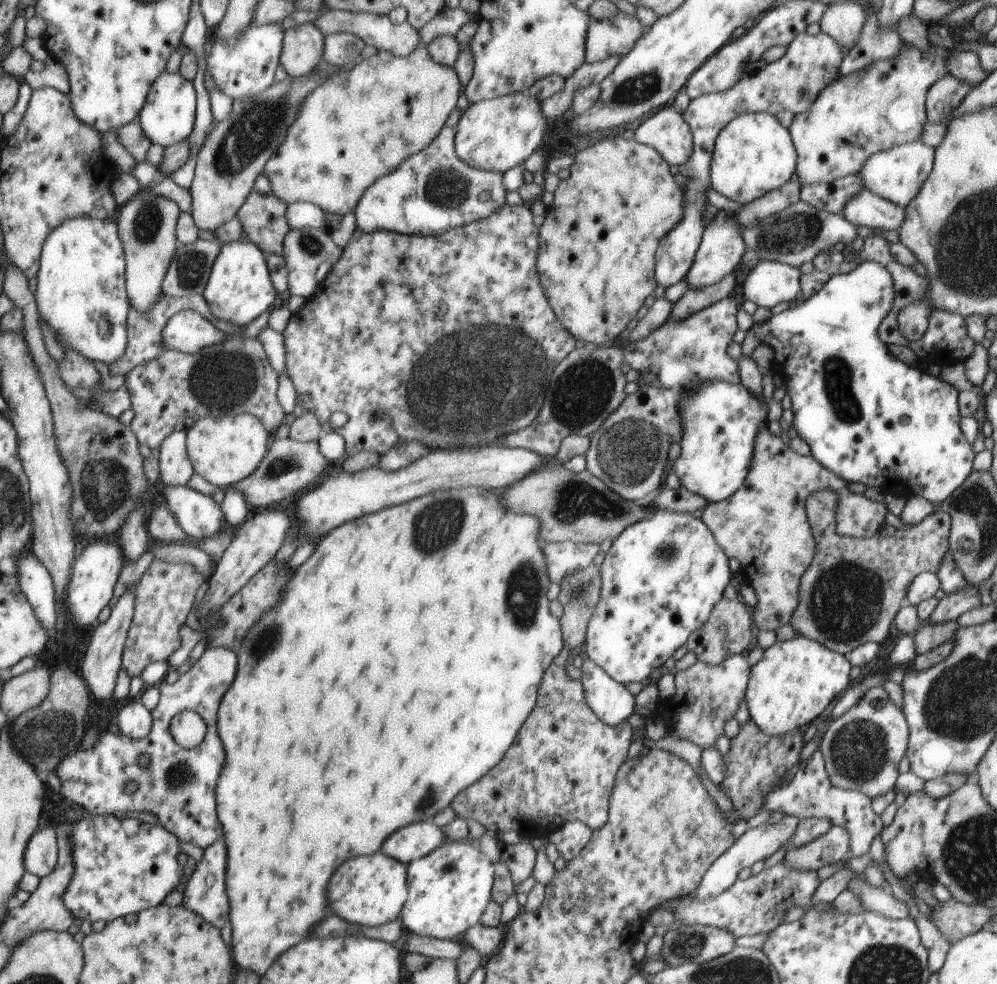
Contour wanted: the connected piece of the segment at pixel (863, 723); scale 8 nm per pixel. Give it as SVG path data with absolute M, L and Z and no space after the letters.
M875 687L858 704L829 724L819 748L835 787L860 789L874 799L895 788L898 764L906 755L908 742L909 727L902 710L895 706L883 687Z

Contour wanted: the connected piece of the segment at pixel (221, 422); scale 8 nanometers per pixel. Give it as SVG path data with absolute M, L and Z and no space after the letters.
M249 413L217 418L204 417L188 430L187 436L193 472L220 489L230 488L253 475L264 462L273 440L273 435L265 428L264 422Z

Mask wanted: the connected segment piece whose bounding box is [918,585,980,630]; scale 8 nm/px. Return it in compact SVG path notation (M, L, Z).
M970 585L960 593L944 596L928 620L921 622L918 630L922 628L922 624L940 625L949 621L956 621L960 615L978 606L980 606L980 602L977 587Z

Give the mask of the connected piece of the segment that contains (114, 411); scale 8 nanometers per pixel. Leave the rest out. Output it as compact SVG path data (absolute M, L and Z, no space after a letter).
M101 381L92 389L92 398L86 402L79 400L79 404L114 419L118 419L124 410L133 406L131 393L126 386L123 385L118 390L106 390L106 388L102 388Z

